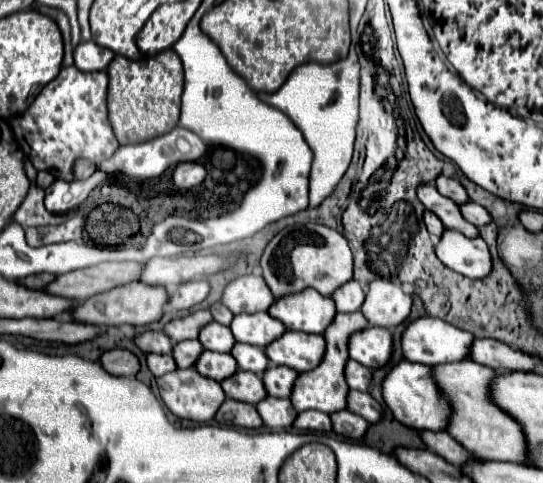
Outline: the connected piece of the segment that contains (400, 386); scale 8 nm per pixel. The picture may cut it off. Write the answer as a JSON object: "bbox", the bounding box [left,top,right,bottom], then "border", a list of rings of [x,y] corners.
{"bbox":[381,360,449,432],"border":[[[401,360],[399,364],[395,364],[395,368],[391,368],[391,372],[381,382],[381,394],[383,394],[387,408],[391,410],[393,418],[409,428],[415,428],[415,430],[427,428],[427,430],[439,432],[447,424],[449,406],[447,406],[443,394],[433,384],[431,368],[425,364],[413,364],[407,360]]]}

